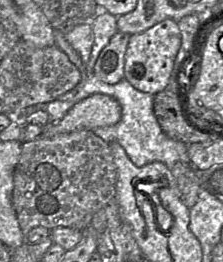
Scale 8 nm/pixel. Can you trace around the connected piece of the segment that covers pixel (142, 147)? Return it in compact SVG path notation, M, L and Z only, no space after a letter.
M55 31L55 45L58 46L68 56L69 60L81 71L82 79L76 86L76 95L73 99L56 99L46 104L45 112L50 116L51 122L60 121L68 111L81 100L93 94L105 94L115 98L119 102L122 108L122 116L120 121L113 126L94 129L93 132L95 135L107 143L119 143L124 148L132 163L137 167L143 167L153 162L161 162L171 171L171 168L176 163L190 164L190 159L187 154L187 145L169 138L162 131L153 111L154 95L135 89L124 78L120 82L112 85L99 80L93 72L85 72L85 65L79 54L66 40L65 34Z

